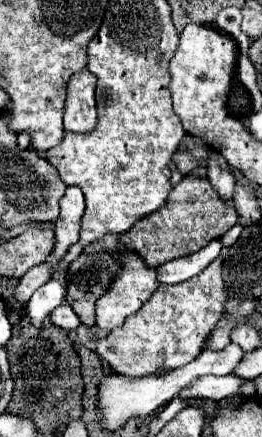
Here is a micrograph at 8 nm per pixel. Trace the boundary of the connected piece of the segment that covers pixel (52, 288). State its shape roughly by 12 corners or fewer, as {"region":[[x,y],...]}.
{"region":[[59,280],[43,284],[27,302],[35,324],[61,304],[65,286]]}

